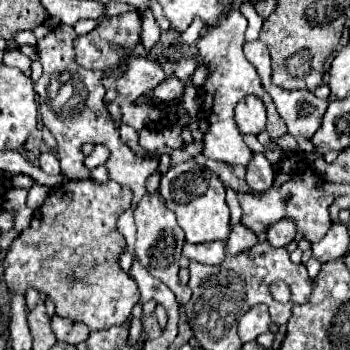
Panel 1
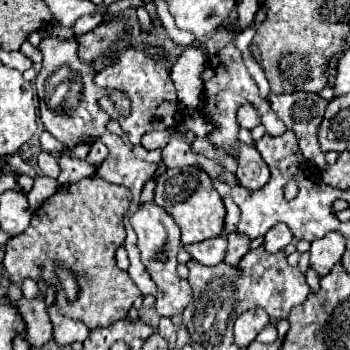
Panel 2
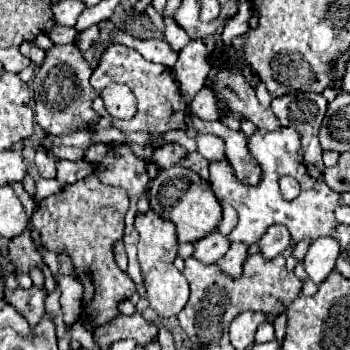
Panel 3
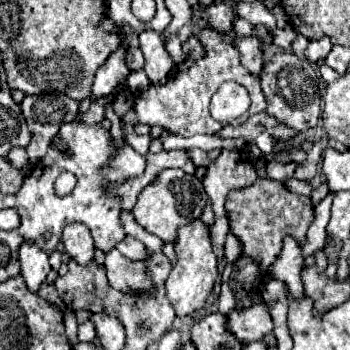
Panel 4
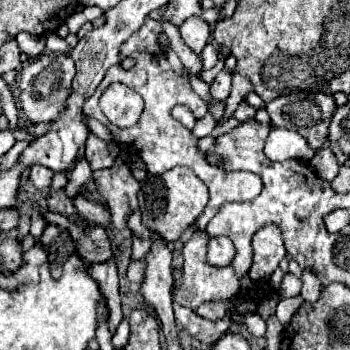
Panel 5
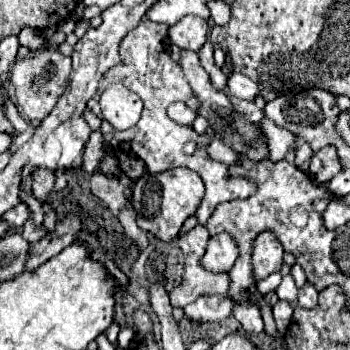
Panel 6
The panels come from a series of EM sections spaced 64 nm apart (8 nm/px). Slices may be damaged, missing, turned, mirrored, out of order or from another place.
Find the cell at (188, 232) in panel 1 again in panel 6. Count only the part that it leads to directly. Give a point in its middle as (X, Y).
(164, 202)

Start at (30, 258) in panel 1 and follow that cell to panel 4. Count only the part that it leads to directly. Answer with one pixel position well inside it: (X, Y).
(261, 216)

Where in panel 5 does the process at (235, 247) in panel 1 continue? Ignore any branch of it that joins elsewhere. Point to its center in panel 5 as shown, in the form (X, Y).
(202, 284)

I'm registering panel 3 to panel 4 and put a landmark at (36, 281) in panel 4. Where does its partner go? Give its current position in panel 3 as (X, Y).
(313, 281)

